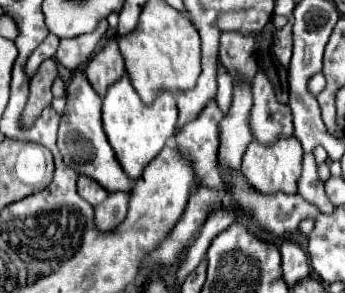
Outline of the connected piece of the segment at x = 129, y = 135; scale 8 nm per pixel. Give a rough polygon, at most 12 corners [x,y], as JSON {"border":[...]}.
{"border":[[128,74],[102,100],[104,132],[138,180],[174,134],[172,92],[144,104]]}

